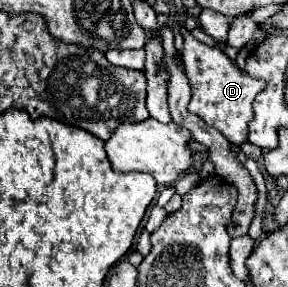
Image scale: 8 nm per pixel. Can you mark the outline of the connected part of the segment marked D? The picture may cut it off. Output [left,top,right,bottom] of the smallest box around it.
[182,31,264,145]

